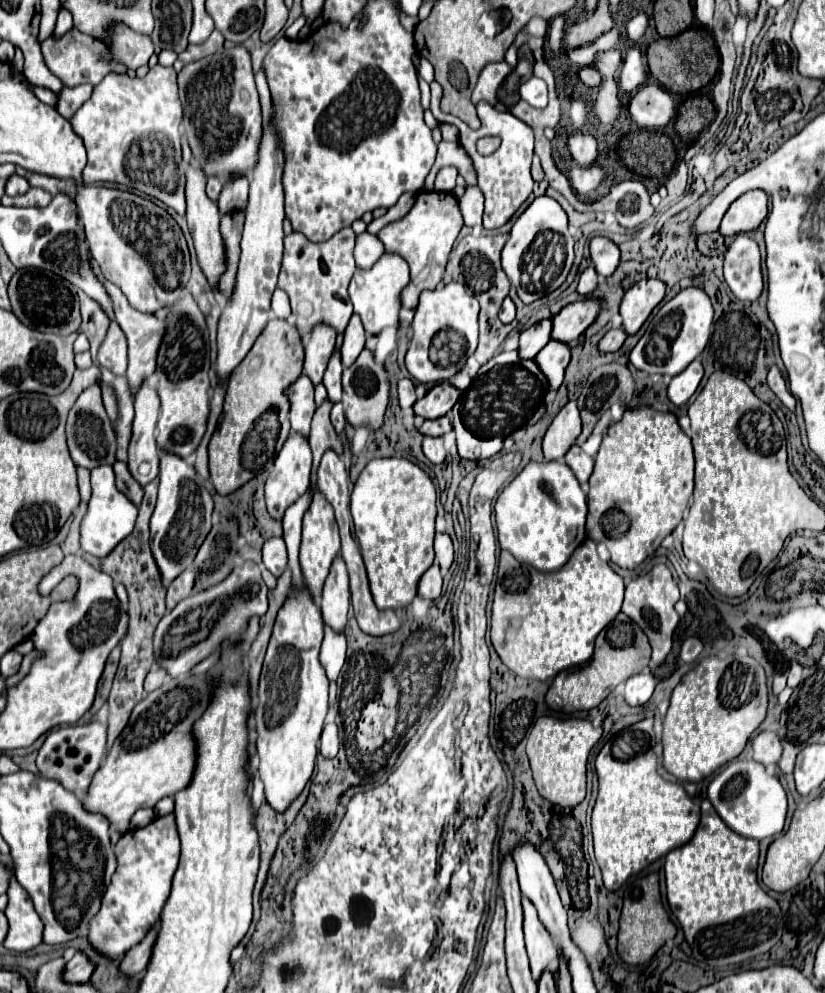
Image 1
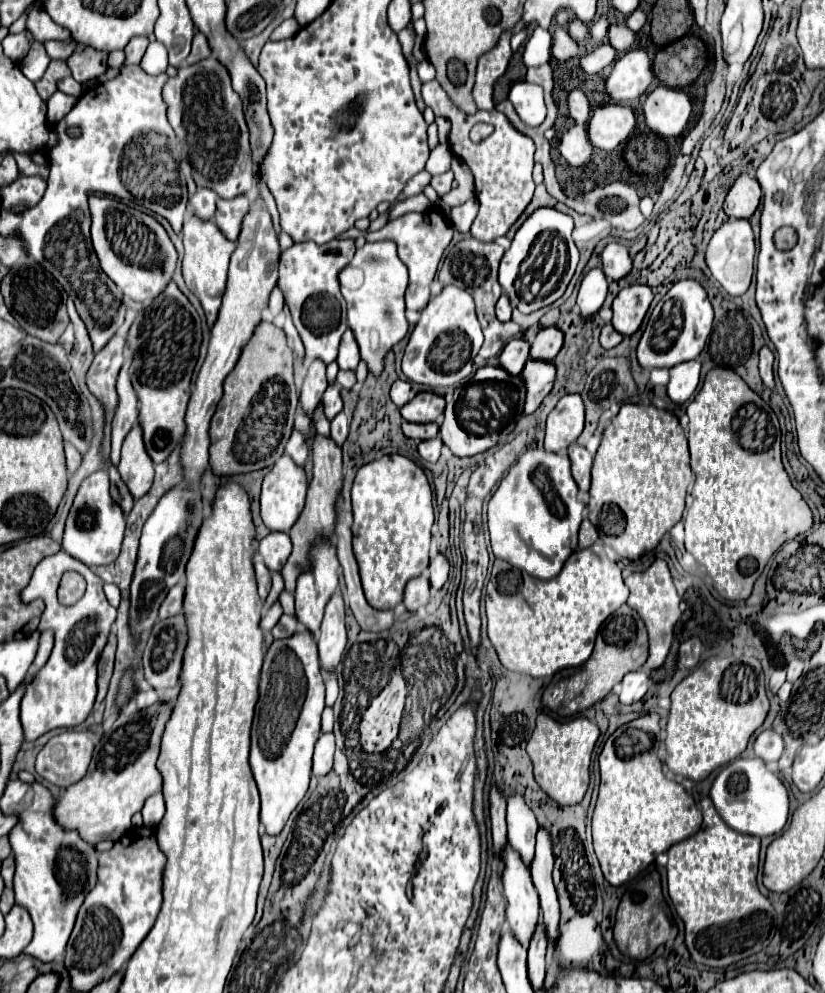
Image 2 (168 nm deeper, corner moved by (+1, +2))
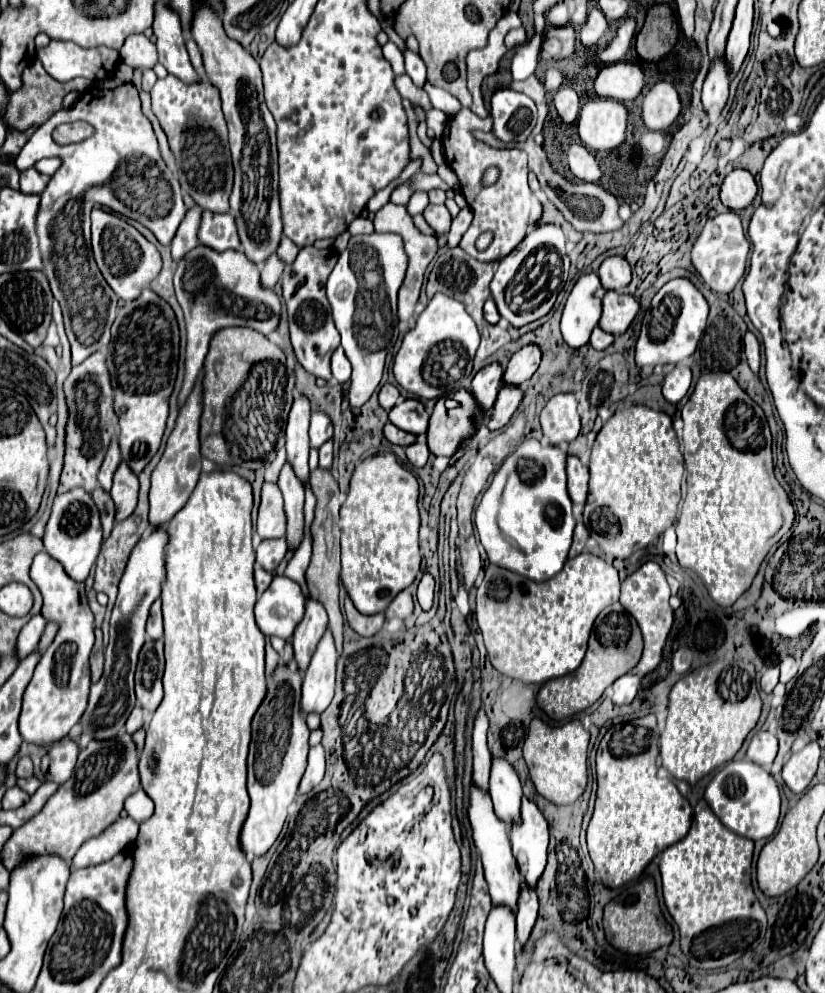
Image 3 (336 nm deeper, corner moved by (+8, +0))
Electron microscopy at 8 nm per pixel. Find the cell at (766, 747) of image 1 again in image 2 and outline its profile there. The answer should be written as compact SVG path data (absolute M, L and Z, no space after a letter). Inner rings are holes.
M765 729L757 735L753 747L755 747L755 755L759 759L763 759L765 763L771 763L771 761L777 761L783 753L783 739L777 731Z

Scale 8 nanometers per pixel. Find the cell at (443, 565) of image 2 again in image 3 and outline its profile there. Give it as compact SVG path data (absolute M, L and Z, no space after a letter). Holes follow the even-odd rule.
M424 573L424 577L418 583L418 603L424 611L428 611L432 607L432 597L434 597L434 579L430 577L430 573Z

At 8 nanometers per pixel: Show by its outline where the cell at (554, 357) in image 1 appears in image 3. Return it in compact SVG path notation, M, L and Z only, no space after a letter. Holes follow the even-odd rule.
M512 385L500 387L496 403L492 407L492 419L488 421L488 429L490 431L502 429L510 421L512 413L518 409L520 399L522 399L522 391L518 387L512 387Z

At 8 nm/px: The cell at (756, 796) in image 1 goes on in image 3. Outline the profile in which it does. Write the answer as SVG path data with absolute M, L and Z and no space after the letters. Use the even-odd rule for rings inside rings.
M730 761L710 781L704 799L716 817L734 833L752 841L772 837L780 817L780 789L772 775L752 761Z

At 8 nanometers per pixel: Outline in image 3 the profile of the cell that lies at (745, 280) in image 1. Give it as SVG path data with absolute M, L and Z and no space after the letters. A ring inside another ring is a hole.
M724 211L720 215L712 217L704 225L700 237L696 239L696 243L692 247L692 265L702 275L702 279L710 285L712 291L730 293L746 271L748 247L750 247L750 243L746 239L740 217L734 211Z

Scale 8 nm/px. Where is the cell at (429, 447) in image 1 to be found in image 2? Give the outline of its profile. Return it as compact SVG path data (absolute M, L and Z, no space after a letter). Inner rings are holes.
M435 437L435 439L429 439L429 441L419 441L419 455L429 461L429 463L437 463L439 459L439 451L443 447L443 441L441 437Z

